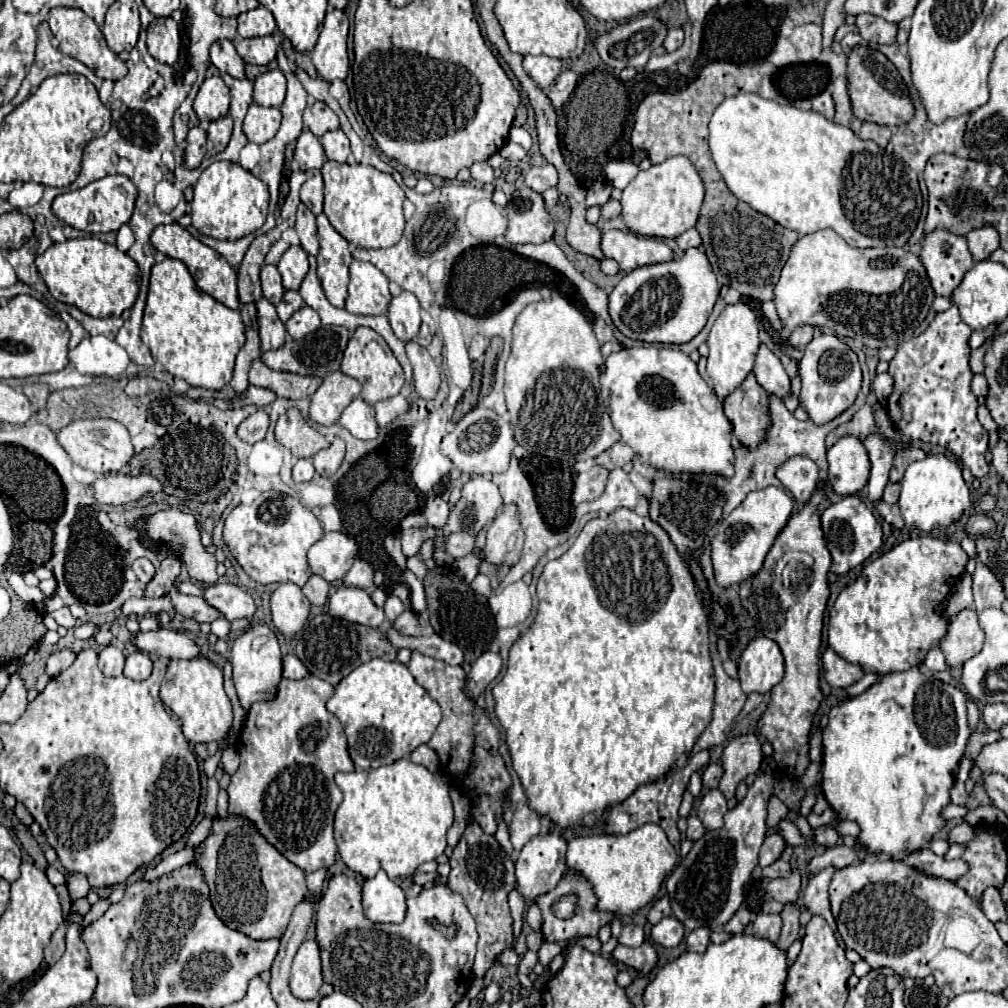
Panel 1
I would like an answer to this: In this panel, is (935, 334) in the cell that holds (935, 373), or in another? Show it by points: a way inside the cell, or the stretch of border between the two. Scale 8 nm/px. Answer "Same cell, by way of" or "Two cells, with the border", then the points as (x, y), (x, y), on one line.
Same cell, by way of (936, 361)

